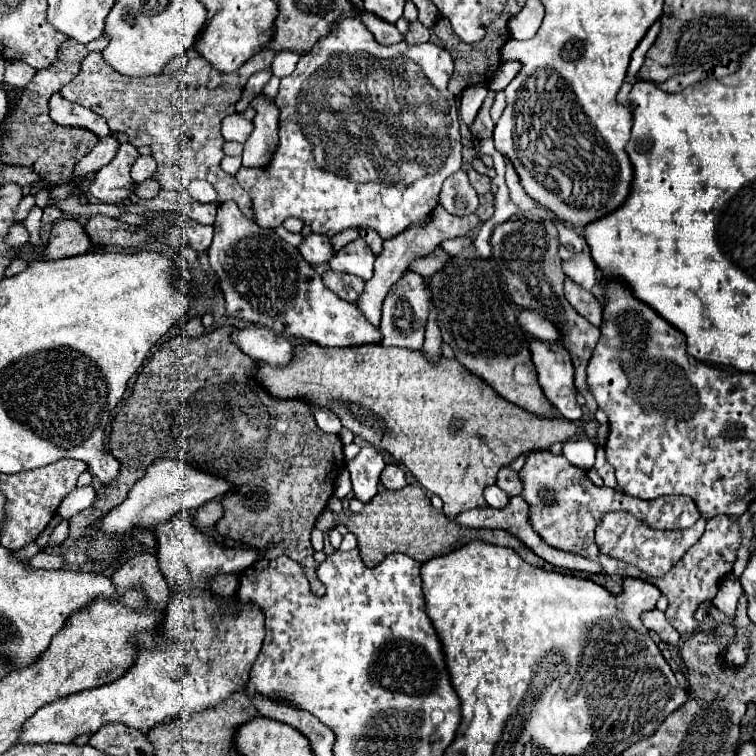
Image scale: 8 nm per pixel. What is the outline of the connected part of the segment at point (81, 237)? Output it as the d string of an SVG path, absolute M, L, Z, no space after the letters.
M60 219L54 223L50 233L50 243L46 247L48 259L62 259L62 257L74 257L90 251L92 241L88 239L88 233L76 219Z

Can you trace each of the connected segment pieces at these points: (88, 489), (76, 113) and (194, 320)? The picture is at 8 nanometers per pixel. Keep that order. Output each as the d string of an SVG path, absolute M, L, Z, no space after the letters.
M92 485L76 487L74 491L70 491L70 493L62 499L62 503L60 503L60 507L58 507L58 509L60 509L58 515L64 517L64 519L70 519L72 515L76 515L76 513L88 509L94 501L96 501L96 491L94 491Z
M60 93L52 95L52 99L50 99L50 117L58 125L86 127L86 129L94 131L98 137L110 135L110 129L108 129L108 123L104 117L92 113L90 109L84 109L80 105L66 101Z
M196 315L196 317L190 317L182 327L180 327L180 331L182 331L182 335L186 335L186 337L198 337L198 335L202 335L204 333L204 327L202 327L202 323L200 323L200 317Z

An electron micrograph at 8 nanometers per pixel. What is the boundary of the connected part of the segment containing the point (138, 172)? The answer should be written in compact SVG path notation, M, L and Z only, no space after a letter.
M138 157L136 163L132 165L132 179L136 183L142 183L146 179L150 179L156 171L156 161L152 157Z

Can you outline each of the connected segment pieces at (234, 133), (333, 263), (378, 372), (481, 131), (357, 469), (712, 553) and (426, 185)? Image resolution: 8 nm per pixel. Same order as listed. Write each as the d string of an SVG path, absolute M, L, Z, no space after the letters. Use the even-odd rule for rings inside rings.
M240 113L230 115L228 119L224 119L222 123L222 135L226 141L238 141L244 143L248 139L248 135L252 133L252 121L244 119Z
M356 239L352 241L348 247L340 249L332 259L330 259L330 267L334 271L340 273L350 273L356 277L362 277L364 281L368 281L372 277L372 265L374 265L374 253L370 251L370 247L364 243L364 239Z
M320 345L296 347L294 361L288 367L276 369L276 367L270 367L266 363L258 363L256 377L258 377L258 381L264 387L268 387L268 391L274 397L280 397L280 399L296 397L296 399L304 399L306 403L314 403L314 405L320 405L320 407L336 411L336 415L342 419L342 425L346 429L350 429L352 433L360 435L362 439L366 439L374 447L382 447L384 451L388 451L396 461L400 461L402 465L406 465L412 471L412 475L418 479L418 483L424 489L428 489L434 495L438 495L444 501L444 513L448 515L448 519L454 519L460 511L474 509L474 507L484 507L486 501L484 501L482 489L496 481L496 473L498 473L500 467L508 465L510 461L514 461L520 453L530 453L530 451L536 451L536 449L548 449L552 445L552 423L554 423L554 443L556 441L560 441L560 443L568 441L576 433L576 429L578 429L578 425L568 421L568 419L562 419L562 417L554 417L554 419L540 417L540 415L534 415L534 413L528 413L528 411L516 407L514 403L508 403L504 397L496 395L496 391L492 391L492 387L488 387L488 383L478 379L478 375L472 375L472 371L468 371L466 367L460 367L460 363L456 363L456 359L448 359L448 357L442 355L436 363L432 363L432 361L426 359L426 355L420 349L418 351L408 351L406 347L382 347L382 345L362 345L362 347L348 347L348 349L324 349Z
M490 89L488 95L486 95L486 99L484 99L484 103L482 103L482 107L480 107L480 111L478 111L478 117L474 119L474 123L472 123L472 127L470 127L472 135L474 135L478 141L482 141L482 139L492 139L494 121L490 119L490 107L492 107L492 103L494 103L494 97L496 97L496 91Z
M366 445L362 451L346 465L352 477L354 497L368 503L378 493L378 477L384 469L384 457L374 447Z
M716 515L706 521L702 537L684 553L680 565L674 565L670 575L664 575L664 581L650 581L668 597L666 619L680 635L690 635L696 629L694 611L702 601L714 599L720 579L732 571L738 545L740 545L740 529L736 521L728 515Z
M358 15L340 21L328 37L320 39L320 43L302 57L290 51L278 53L270 73L278 79L284 77L274 99L280 109L280 143L266 167L242 167L236 173L238 183L252 199L254 221L260 227L278 227L288 217L298 217L312 229L312 233L328 237L350 227L370 227L376 229L382 239L390 239L412 223L426 223L426 217L436 207L434 201L438 199L436 195L440 193L444 179L462 167L458 101L448 91L454 59L444 47L438 47L432 41L422 45L406 45L404 41L396 45L380 45L372 33L364 29ZM396 55L420 63L420 71L424 71L424 79L428 79L432 87L444 87L452 155L448 155L448 163L444 163L436 175L426 175L434 173L434 169L408 169L408 155L384 155L376 149L342 143L346 115L392 115L376 111L376 99L380 99L380 103L388 99L388 91L384 91L384 73L390 69L392 61L396 61ZM394 165L398 165L400 171L390 175L388 167Z

